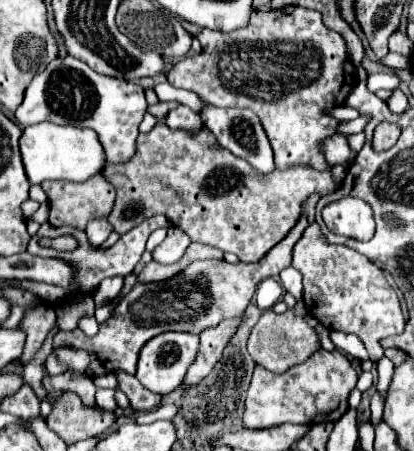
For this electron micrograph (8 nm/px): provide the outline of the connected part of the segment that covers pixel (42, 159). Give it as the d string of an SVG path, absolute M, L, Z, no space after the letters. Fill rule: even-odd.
M41 122L27 126L19 140L23 166L31 184L41 184L45 180L71 180L85 182L87 178L99 174L105 164L105 154L101 142L93 130L57 126L53 122Z

